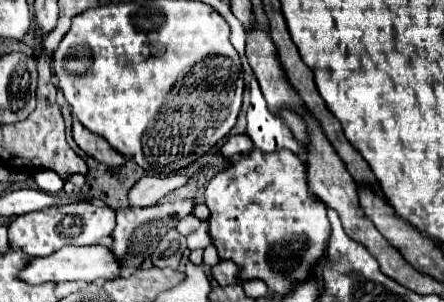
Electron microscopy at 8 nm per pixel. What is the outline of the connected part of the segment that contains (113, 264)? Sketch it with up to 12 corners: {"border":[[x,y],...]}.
{"border":[[67,246],[31,258],[21,280],[115,280],[123,264],[107,246]]}

